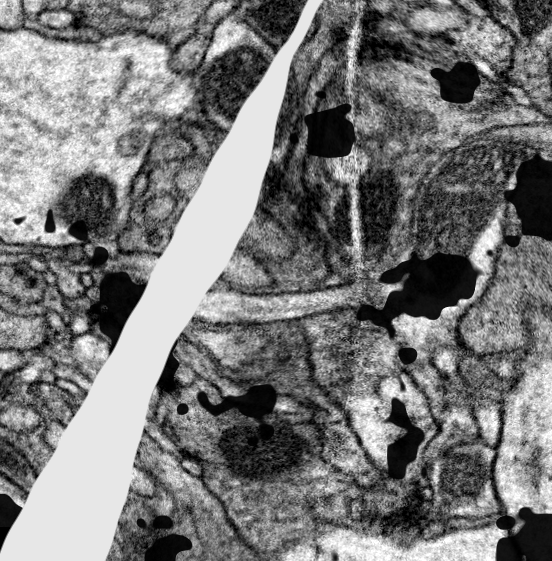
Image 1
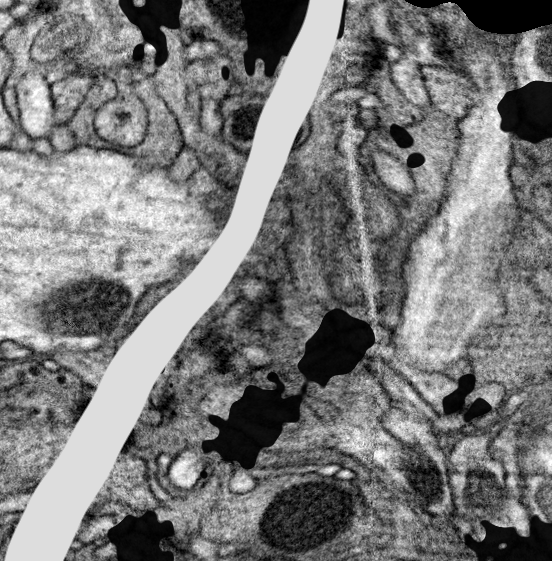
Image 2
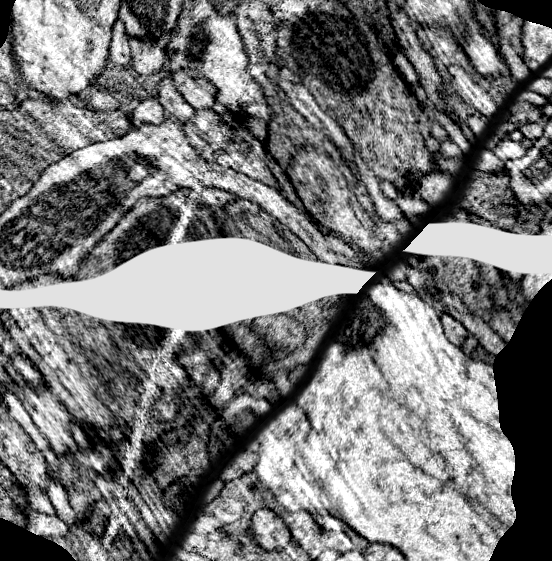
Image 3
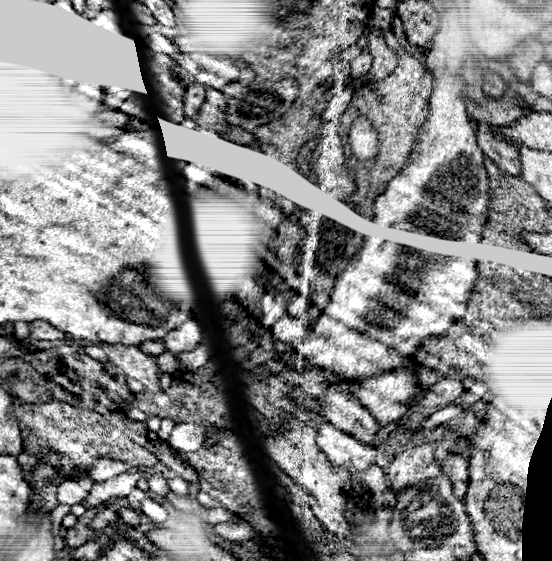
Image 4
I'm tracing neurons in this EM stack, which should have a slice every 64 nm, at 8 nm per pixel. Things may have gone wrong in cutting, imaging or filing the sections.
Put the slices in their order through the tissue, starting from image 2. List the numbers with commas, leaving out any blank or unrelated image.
2, 4, 3, 1

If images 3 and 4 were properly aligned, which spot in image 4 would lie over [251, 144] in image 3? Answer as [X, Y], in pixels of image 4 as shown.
[275, 417]

